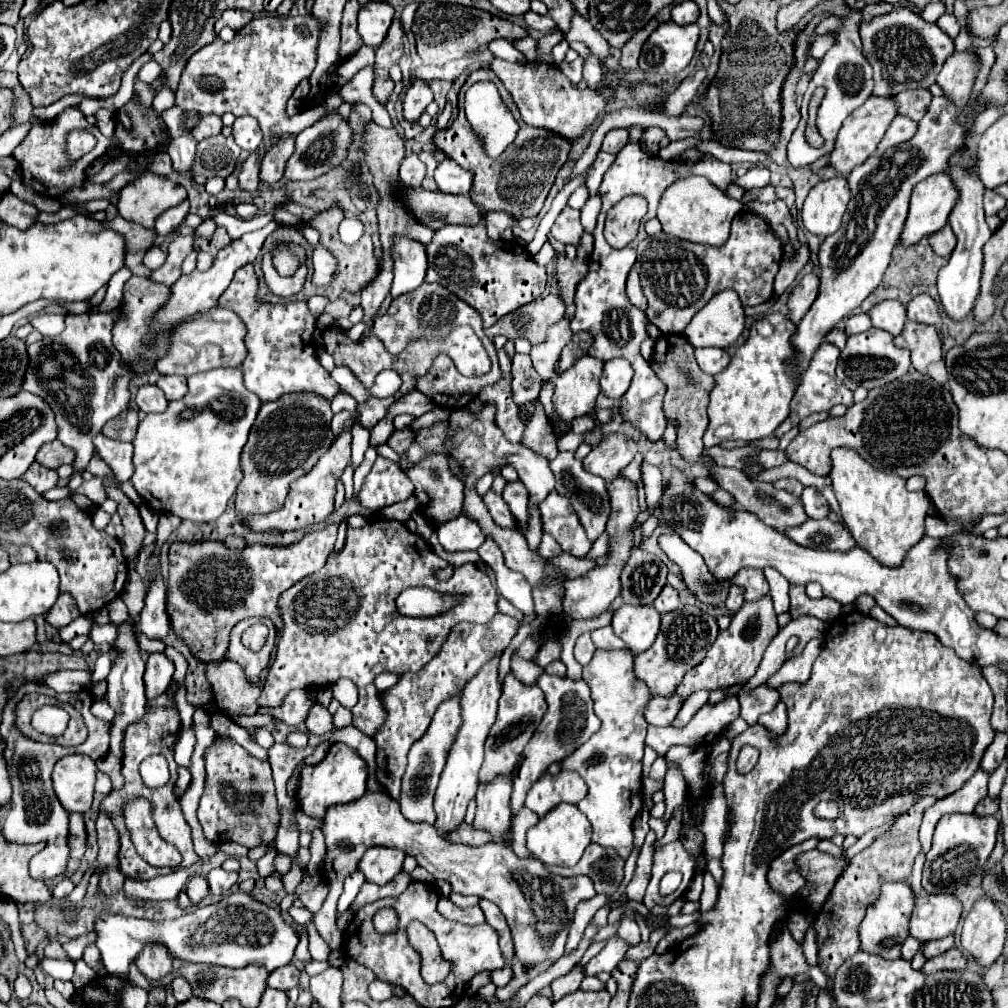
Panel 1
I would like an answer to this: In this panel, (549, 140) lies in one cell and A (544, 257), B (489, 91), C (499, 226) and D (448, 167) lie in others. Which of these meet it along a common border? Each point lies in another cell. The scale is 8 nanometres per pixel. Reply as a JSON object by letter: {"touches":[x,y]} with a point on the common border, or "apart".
{"A":"apart","B":{"touches":[471,124]},"C":{"touches":[503,212]},"D":{"touches":[465,169]}}

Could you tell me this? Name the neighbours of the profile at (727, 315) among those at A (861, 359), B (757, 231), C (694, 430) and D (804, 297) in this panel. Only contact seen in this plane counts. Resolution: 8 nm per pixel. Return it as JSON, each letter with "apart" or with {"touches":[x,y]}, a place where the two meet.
{"A":"apart","B":{"touches":[710,300]},"C":{"touches":[687,340]},"D":"apart"}

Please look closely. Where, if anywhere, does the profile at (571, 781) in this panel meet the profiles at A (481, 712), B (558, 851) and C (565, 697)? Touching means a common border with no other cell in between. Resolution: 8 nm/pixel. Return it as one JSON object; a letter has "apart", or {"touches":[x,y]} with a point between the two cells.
{"A":"apart","B":{"touches":[557,805]},"C":{"touches":[530,787]}}

